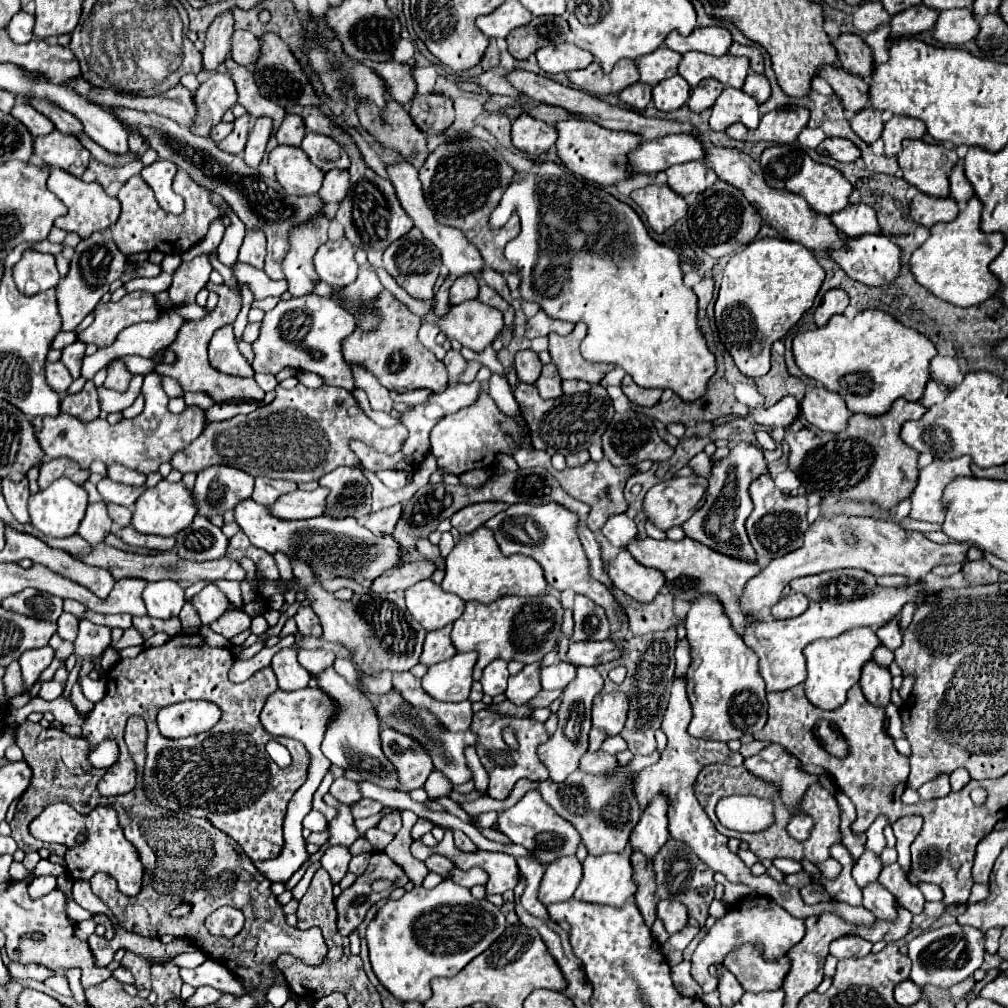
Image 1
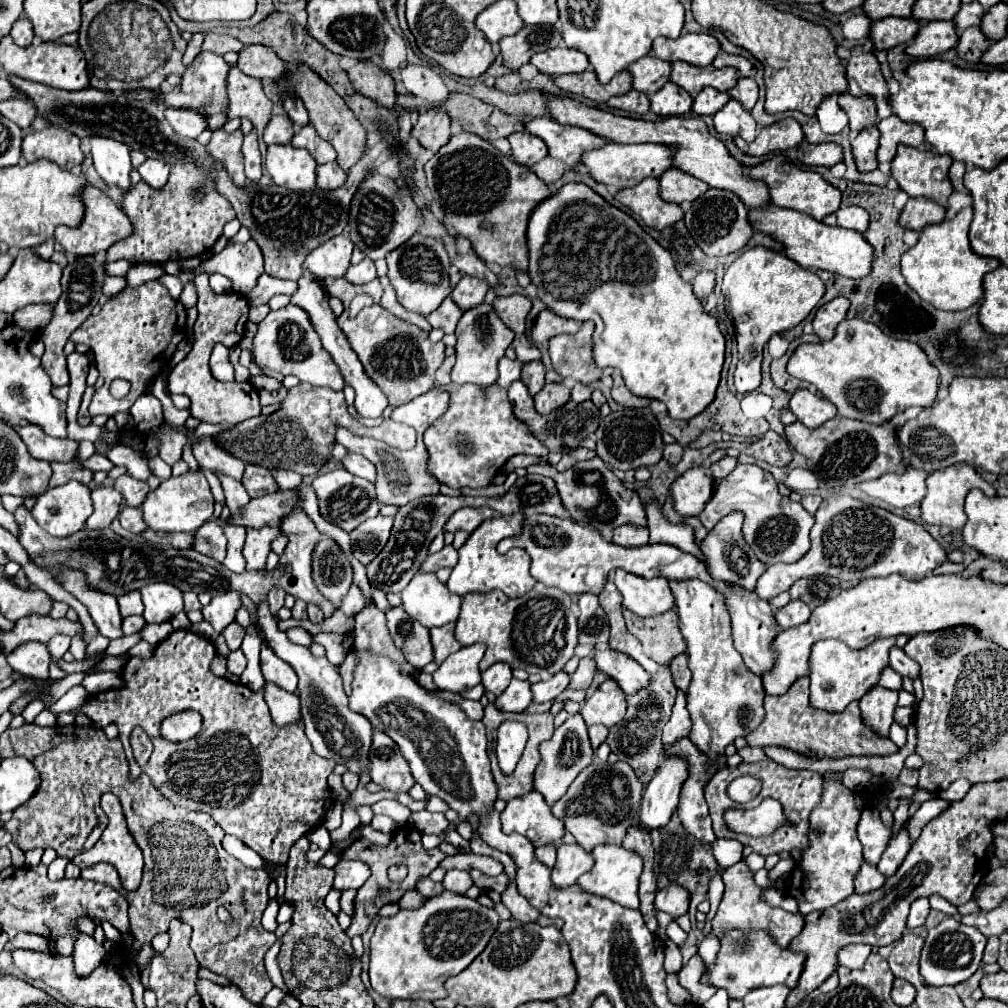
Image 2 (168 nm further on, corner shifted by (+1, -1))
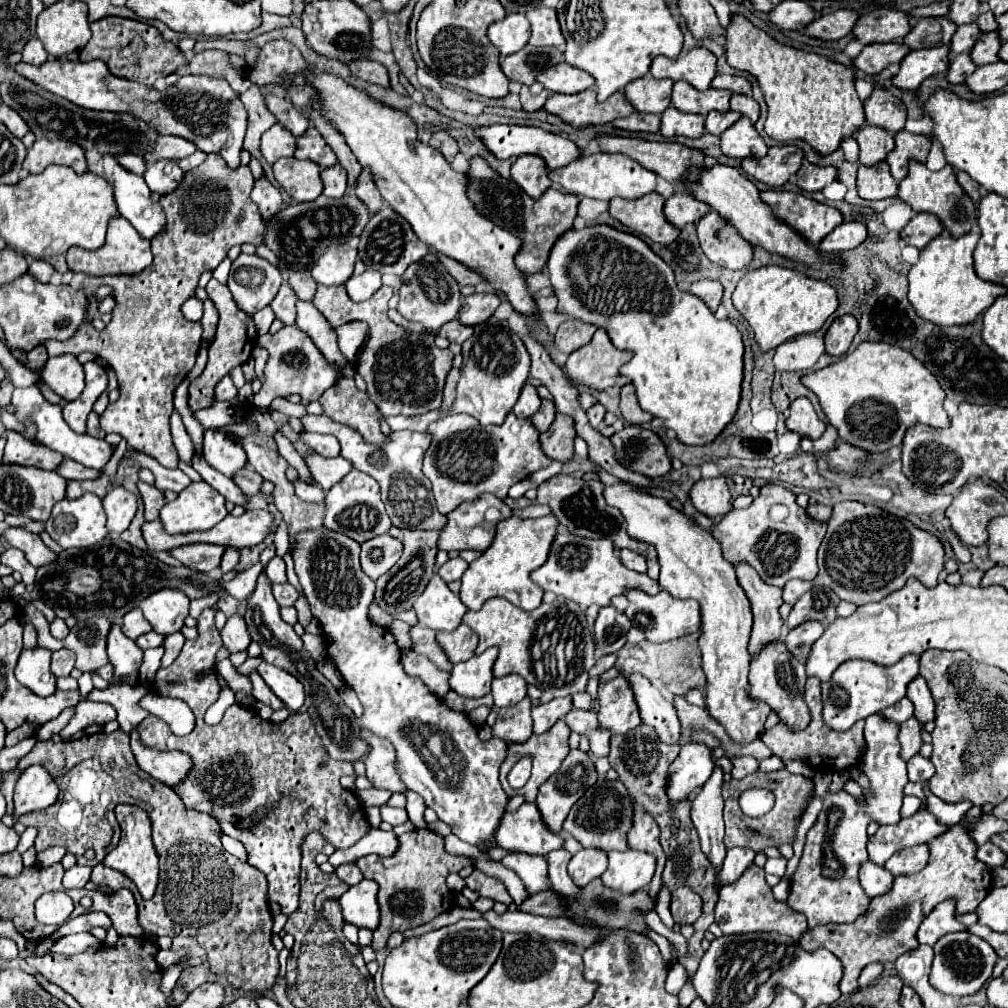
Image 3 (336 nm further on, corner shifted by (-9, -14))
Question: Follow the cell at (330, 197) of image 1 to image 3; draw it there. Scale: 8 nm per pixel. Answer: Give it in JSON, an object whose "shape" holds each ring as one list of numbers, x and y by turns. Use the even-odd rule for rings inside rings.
{"shape":[[334,164,330,168,324,168,320,172,320,178,324,182,324,194,326,196,344,196,348,190,346,184,346,170,342,170,340,164]]}

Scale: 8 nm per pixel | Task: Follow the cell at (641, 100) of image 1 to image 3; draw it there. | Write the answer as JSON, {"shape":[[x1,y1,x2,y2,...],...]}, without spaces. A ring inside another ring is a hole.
{"shape":[[632,112,628,118,614,120,612,126,620,128,620,130,628,130,628,132,658,132,660,130,660,116]]}

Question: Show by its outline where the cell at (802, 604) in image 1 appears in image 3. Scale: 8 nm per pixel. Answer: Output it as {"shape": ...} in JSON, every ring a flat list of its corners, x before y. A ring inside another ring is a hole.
{"shape":[[804,622,802,626,796,626,794,630,788,632,784,644,794,658,804,662,810,654,810,648,812,648,814,640,818,640,822,634,824,634,824,624,822,622]]}

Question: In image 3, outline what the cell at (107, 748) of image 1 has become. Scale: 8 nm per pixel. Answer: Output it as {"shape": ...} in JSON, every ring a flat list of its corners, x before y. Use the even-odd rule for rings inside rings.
{"shape":[[116,684,116,686,110,686,108,690,92,690,88,698,112,704,118,712,120,728,128,734,132,728,136,728,148,716,148,712,144,708,140,708,140,704,138,704,144,696,146,696,146,686,132,688,126,684]]}

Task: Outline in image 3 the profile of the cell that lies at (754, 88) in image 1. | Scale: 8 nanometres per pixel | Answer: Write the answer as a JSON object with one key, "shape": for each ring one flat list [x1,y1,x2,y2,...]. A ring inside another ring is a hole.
{"shape":[[734,94,734,96,730,98,730,110,736,110,736,112,740,112,742,116,750,118,752,124,754,124,754,122,758,120,758,116,760,116,760,106,756,104,756,100,750,98,750,96,742,96,742,94]]}

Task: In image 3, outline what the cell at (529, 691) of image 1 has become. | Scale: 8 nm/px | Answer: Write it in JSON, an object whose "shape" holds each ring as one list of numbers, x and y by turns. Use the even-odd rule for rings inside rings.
{"shape":[[530,698,522,702,500,708,498,720,492,726,492,736,504,740,506,744,522,744,532,736,532,718,530,718]]}

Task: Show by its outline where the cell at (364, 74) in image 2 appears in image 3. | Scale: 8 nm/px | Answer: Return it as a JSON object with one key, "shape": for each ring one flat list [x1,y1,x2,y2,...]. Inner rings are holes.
{"shape":[[358,58,358,60,348,62,348,68,350,68,350,72,354,76,358,76,358,78,362,78,366,82,374,82,374,84,380,84,380,86,390,86,388,72,378,62,372,62,372,60,366,60,366,58]]}

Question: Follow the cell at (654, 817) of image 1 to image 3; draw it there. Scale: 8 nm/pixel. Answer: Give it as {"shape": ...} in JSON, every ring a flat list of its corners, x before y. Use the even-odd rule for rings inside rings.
{"shape":[[704,742,684,744,678,758,670,766,670,772,674,772,668,780,670,802,680,802,682,798,688,798,694,790,702,788,704,782,712,776,712,770,712,748,708,748]]}

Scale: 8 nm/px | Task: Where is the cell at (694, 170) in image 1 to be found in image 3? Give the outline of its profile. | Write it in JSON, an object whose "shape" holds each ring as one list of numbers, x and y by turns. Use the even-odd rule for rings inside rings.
{"shape":[[674,192,664,204,664,216,676,228,694,224,706,212,710,212,710,208,702,206,702,202,694,202,694,198,690,198,690,194,686,192]]}

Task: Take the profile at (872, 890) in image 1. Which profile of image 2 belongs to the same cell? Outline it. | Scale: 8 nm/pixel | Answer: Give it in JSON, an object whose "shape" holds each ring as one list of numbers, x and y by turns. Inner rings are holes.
{"shape":[[862,863,862,869,860,869,860,873,856,875,856,881,854,881,856,893,864,895,864,893,870,893,870,891,876,891,884,885,884,881,886,881,886,877,876,867]]}

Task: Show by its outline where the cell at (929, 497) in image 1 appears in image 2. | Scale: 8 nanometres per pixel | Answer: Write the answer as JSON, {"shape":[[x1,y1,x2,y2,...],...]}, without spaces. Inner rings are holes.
{"shape":[[968,463,952,465,948,469,930,473,928,479,926,479,926,489,928,491,926,491,926,495,922,499,922,505,920,505,922,523,938,525,938,527,946,525,946,527,952,527,952,529,960,529,964,525,964,521,966,521,966,517,964,517,964,497,966,497,966,493,970,489,980,489,980,491,984,491,984,495,996,495,996,491]]}

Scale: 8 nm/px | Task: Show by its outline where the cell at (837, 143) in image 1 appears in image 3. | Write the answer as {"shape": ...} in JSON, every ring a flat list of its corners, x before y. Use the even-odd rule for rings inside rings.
{"shape":[[804,162,802,168,796,172,796,184,800,190,806,190,806,192,820,192,826,184,834,182,834,168,828,166,828,168,822,168,822,166,814,166,814,164,808,164]]}

